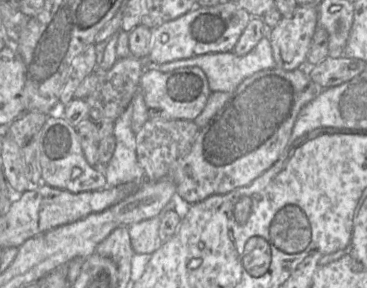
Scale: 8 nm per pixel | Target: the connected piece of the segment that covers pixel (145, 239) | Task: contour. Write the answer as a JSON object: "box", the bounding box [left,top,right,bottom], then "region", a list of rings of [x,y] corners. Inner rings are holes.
{"box":[128,213,167,254],"region":[[[159,213],[157,216],[143,220],[140,222],[137,222],[135,224],[132,224],[128,227],[129,235],[131,239],[131,246],[133,248],[133,251],[138,254],[153,254],[156,250],[158,250],[162,244],[160,238],[159,238],[159,226],[160,222],[163,219],[164,215],[167,213]]]}

